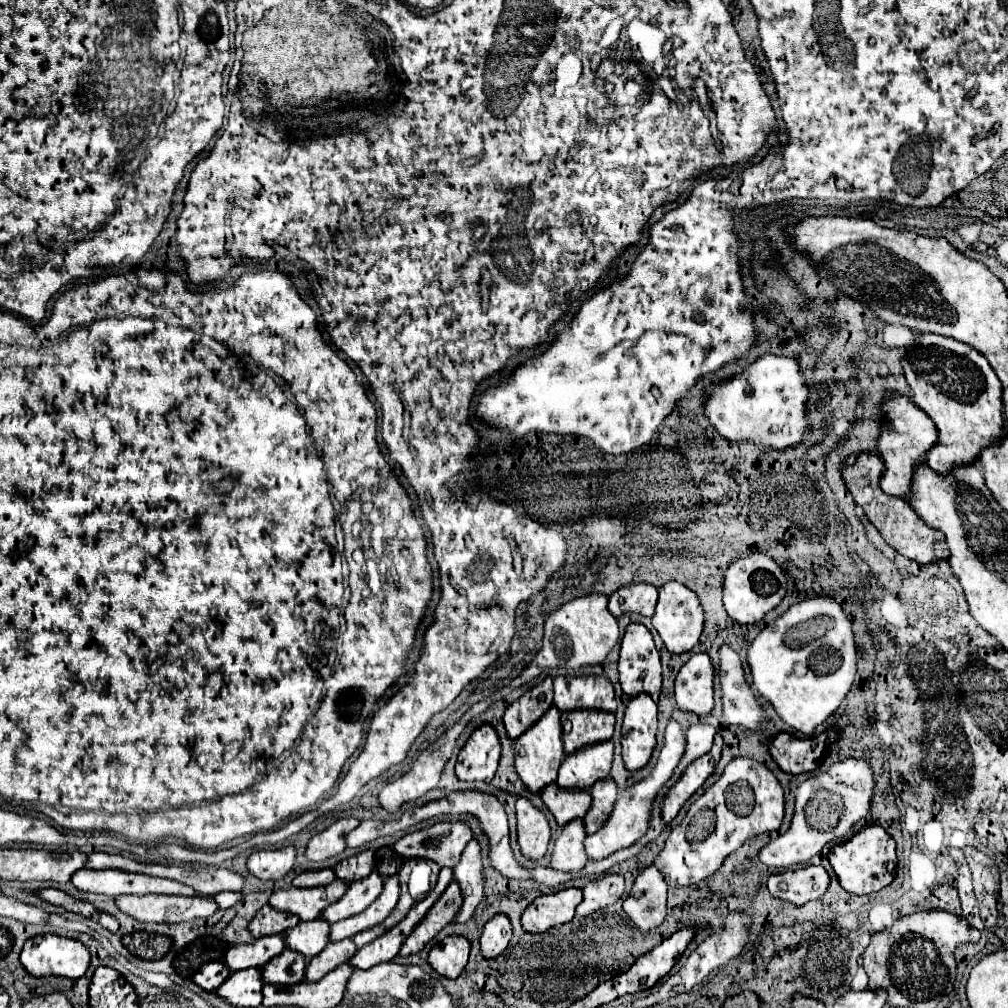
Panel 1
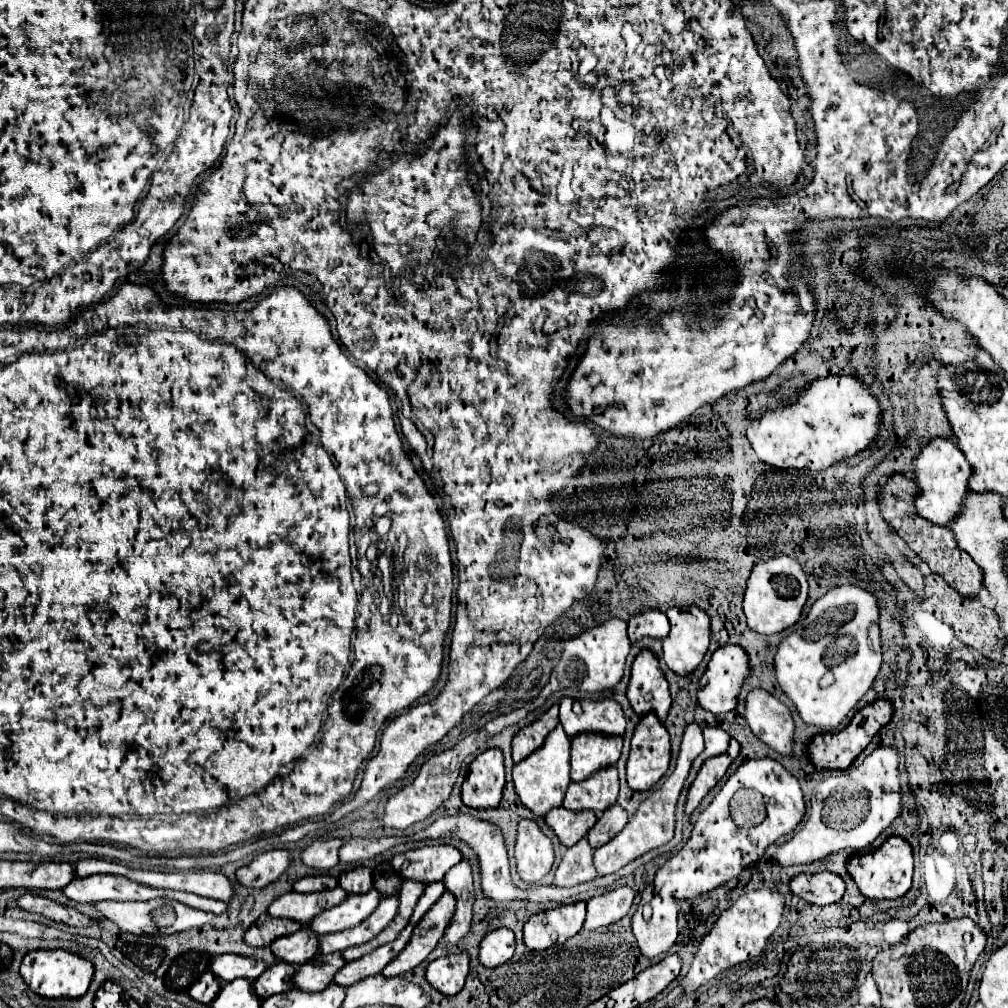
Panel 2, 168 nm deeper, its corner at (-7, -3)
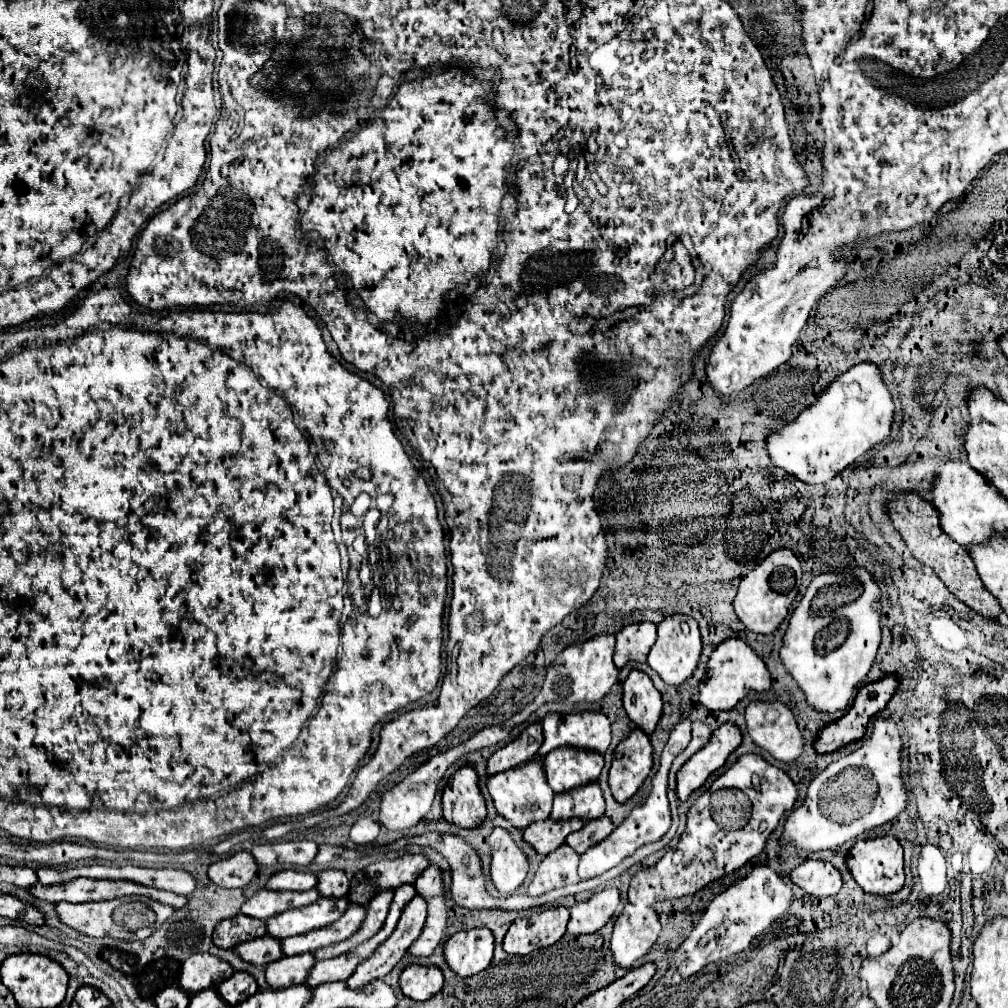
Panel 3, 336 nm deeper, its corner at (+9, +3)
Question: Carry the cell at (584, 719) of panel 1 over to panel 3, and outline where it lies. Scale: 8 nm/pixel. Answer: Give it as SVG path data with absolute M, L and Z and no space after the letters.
M550 752L542 758L546 782L554 794L596 782L602 764L602 756L592 756L590 752Z

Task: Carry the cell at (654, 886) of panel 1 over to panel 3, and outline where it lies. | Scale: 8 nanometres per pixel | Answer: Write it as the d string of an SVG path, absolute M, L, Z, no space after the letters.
M626 904L622 914L616 918L610 950L614 962L620 968L632 968L632 964L648 954L660 934L658 914L652 908L640 910L638 906Z

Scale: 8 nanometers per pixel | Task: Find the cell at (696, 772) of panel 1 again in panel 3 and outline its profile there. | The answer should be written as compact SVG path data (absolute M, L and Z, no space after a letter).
M726 722L720 728L716 728L710 736L710 742L698 750L678 772L678 798L686 800L692 790L700 788L706 778L722 768L728 760L728 756L740 746L742 732L736 724Z

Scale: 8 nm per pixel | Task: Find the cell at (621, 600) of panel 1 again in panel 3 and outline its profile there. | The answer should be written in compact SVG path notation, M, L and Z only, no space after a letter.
M642 622L630 624L616 634L616 668L624 668L626 662L646 662L646 654L656 642L656 624Z

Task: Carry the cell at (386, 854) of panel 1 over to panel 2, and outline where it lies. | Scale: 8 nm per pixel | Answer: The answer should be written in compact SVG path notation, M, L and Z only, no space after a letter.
M382 862L374 868L372 872L372 880L374 880L374 888L382 894L382 896L392 896L400 892L400 886L404 882L404 878L400 878L400 874L396 874L396 870L392 870L390 862Z

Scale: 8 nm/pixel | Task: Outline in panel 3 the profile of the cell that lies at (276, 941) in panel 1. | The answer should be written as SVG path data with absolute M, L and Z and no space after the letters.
M212 954L190 956L188 960L184 960L180 972L182 974L180 974L178 986L188 994L196 994L206 988L214 988L234 974L228 962L222 962Z

